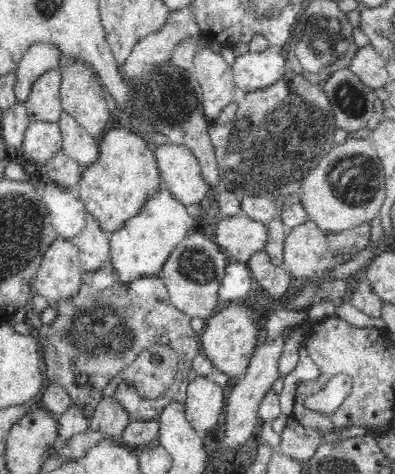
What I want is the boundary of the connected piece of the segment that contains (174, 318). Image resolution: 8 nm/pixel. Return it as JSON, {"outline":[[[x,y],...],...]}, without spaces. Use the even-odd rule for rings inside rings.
{"outline":[[[106,264],[99,271],[85,271],[78,293],[53,306],[58,311],[54,321],[36,329],[38,345],[44,351],[44,376],[50,383],[61,385],[69,393],[71,403],[88,419],[109,379],[132,364],[146,347],[154,344],[170,346],[179,357],[178,378],[168,392],[146,399],[136,392],[134,385],[128,385],[126,389],[118,388],[113,399],[131,419],[145,421],[160,416],[169,395],[183,403],[189,384],[187,372],[200,352],[199,334],[191,328],[192,319],[174,308],[161,277],[144,276],[127,283],[119,279],[114,266]]]}

